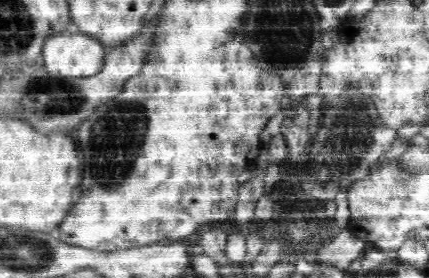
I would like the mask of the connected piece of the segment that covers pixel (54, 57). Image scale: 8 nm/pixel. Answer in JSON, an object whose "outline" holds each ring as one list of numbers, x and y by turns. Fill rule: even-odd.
{"outline":[[68,29,48,36,43,44,41,54,41,67,49,76,89,77,101,69,106,51,93,37]]}

